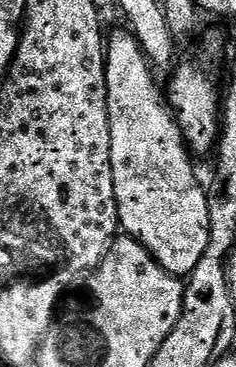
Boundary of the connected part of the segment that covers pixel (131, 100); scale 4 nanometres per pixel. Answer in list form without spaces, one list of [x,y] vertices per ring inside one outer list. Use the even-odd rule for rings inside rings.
[[[121,27],[109,34],[106,49],[106,98],[108,99],[108,123],[112,139],[112,183],[118,204],[118,223],[121,232],[134,237],[164,267],[166,273],[173,273],[182,279],[193,273],[196,263],[204,255],[210,242],[208,223],[207,190],[198,182],[198,173],[190,162],[191,150],[178,126],[173,108],[168,104],[163,90],[154,82],[156,76],[146,52],[130,32]]]

